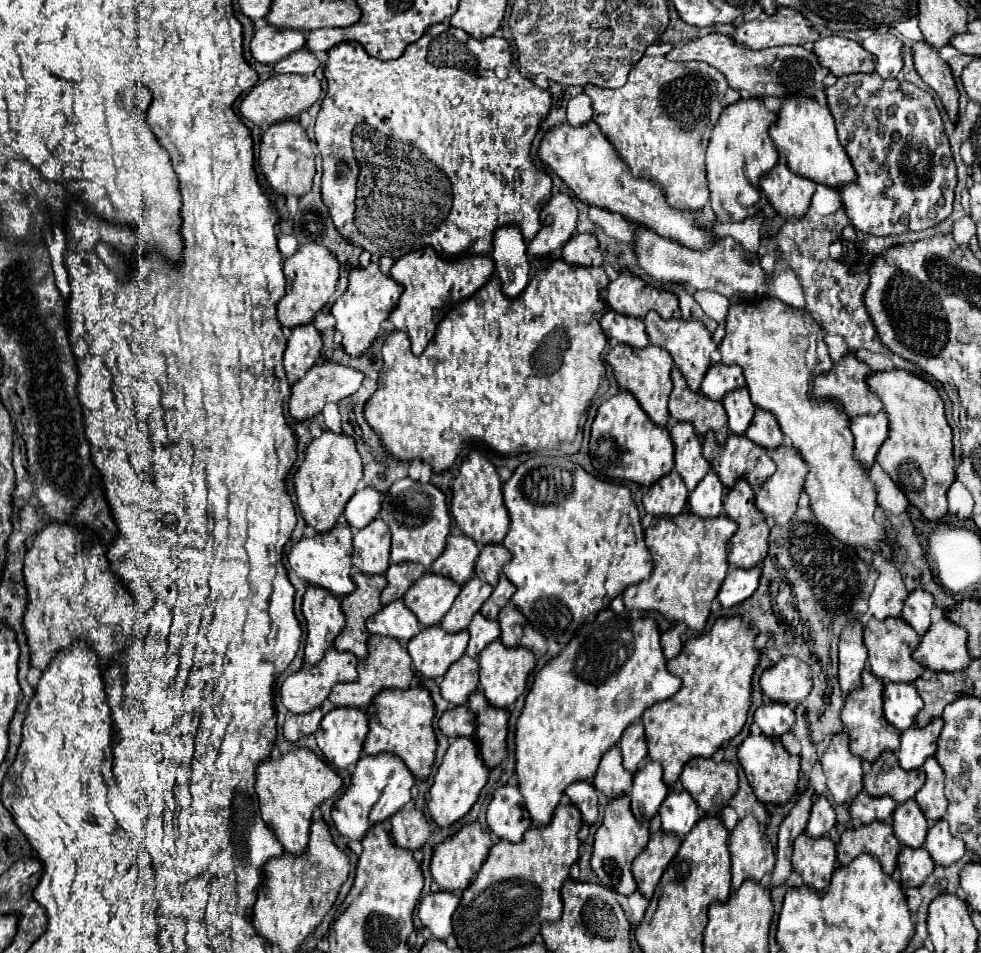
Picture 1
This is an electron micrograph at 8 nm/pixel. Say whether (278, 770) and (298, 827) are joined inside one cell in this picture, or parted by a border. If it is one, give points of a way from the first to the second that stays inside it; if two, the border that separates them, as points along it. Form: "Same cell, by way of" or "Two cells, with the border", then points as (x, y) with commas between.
Same cell, by way of (299, 820)

